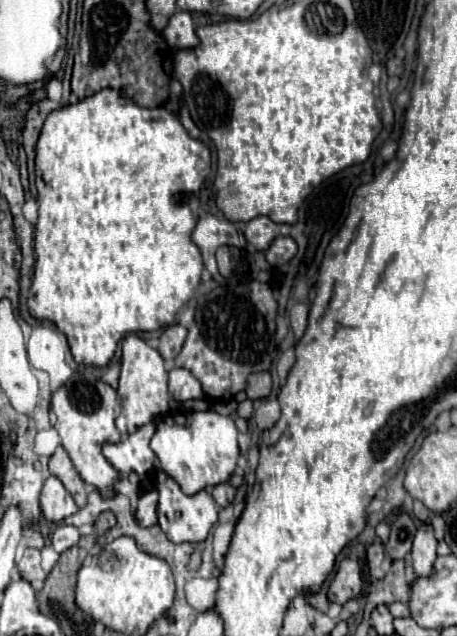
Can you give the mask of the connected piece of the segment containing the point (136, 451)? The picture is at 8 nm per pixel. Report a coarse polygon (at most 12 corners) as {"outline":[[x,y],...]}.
{"outline":[[155,423],[119,443],[103,457],[119,475],[145,475],[155,463],[149,447]]}

